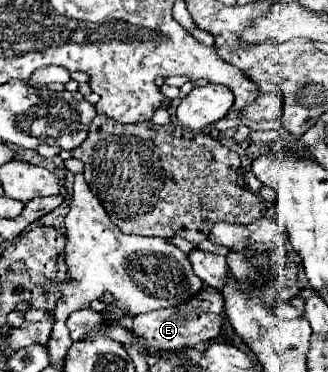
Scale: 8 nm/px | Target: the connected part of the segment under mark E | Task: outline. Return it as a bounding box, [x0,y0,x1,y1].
[133,286,225,354]

